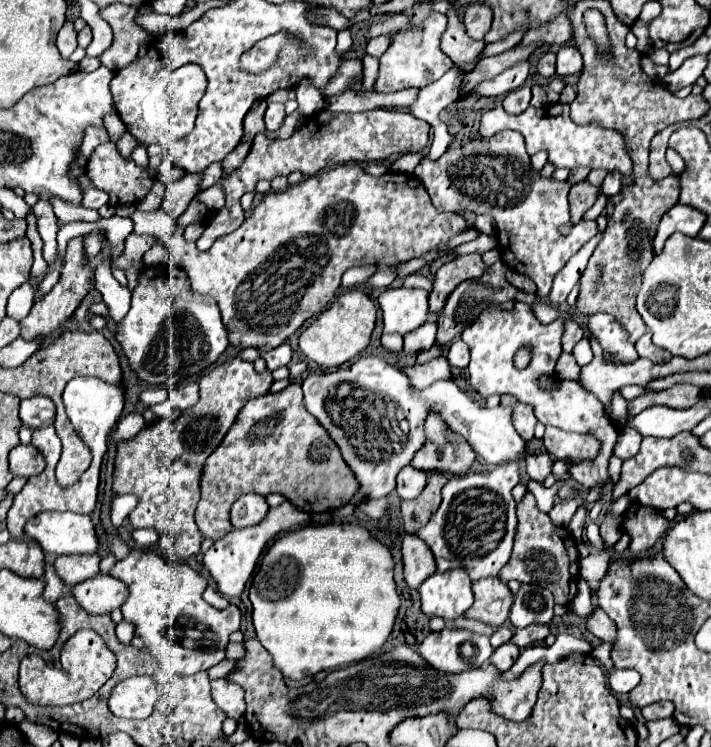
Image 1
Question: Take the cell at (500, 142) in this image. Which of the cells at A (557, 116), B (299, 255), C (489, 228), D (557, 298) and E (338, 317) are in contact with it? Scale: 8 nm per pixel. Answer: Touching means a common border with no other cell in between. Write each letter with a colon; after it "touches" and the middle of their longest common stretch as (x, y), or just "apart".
A: touches (517, 131)
B: touches (430, 197)
C: touches (493, 219)
D: touches (566, 263)
E: apart

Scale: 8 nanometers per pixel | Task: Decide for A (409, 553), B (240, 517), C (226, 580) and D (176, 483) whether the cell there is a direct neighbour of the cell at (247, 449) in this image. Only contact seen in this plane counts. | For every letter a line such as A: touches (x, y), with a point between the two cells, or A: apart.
A: apart
B: touches (238, 498)
C: touches (299, 507)
D: touches (210, 455)

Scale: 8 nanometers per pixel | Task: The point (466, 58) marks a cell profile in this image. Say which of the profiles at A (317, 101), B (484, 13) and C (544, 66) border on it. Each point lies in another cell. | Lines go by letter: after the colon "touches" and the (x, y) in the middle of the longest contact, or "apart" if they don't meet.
A: apart
B: touches (468, 33)
C: apart

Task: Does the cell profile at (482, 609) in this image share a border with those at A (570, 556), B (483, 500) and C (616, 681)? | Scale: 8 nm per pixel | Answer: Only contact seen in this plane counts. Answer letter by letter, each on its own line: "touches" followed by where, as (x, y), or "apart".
A: touches (500, 579)
B: touches (484, 577)
C: apart

